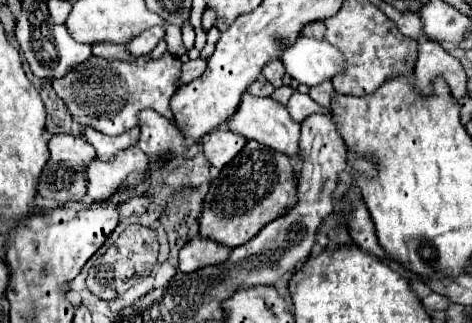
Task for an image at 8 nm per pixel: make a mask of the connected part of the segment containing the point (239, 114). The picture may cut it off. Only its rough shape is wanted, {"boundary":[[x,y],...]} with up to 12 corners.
{"boundary":[[249,93],[229,129],[297,157],[299,123],[285,105]]}

